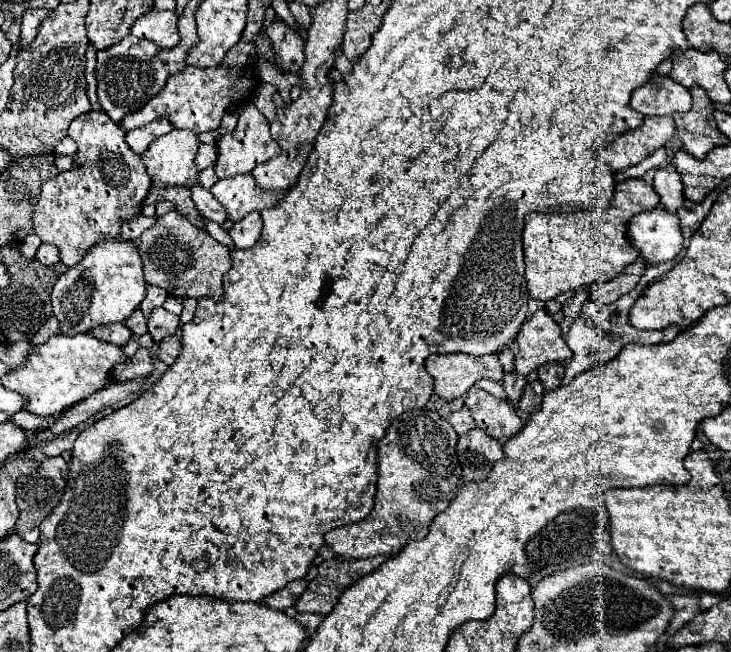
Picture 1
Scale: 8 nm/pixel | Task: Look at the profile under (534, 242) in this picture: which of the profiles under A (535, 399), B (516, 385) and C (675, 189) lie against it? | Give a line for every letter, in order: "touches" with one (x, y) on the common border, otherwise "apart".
A: apart
B: apart
C: touches (657, 191)

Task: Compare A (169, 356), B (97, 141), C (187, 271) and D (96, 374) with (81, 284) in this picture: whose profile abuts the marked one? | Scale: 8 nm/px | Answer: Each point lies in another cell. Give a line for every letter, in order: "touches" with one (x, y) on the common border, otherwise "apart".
A: apart
B: touches (92, 248)
C: touches (140, 263)
D: touches (73, 335)

